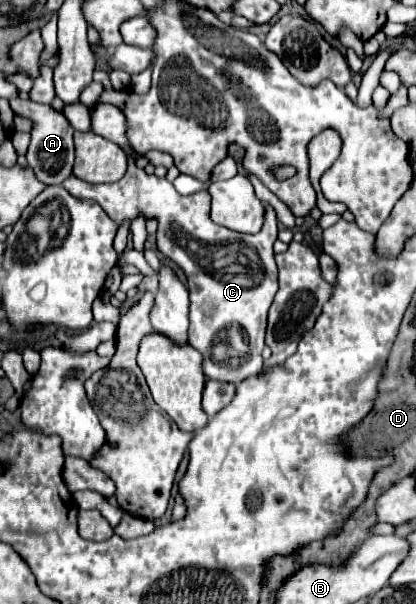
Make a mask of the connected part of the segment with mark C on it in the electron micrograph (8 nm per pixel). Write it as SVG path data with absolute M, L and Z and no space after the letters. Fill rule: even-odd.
M99 105L93 113L91 113L91 131L97 135L103 135L105 139L121 145L125 149L125 153L129 155L129 167L127 173L121 181L117 183L99 183L99 185L91 185L83 179L77 179L75 175L71 175L69 179L63 181L63 187L77 199L93 199L97 201L107 213L109 217L115 219L115 223L121 223L123 219L133 221L139 213L145 213L145 217L155 217L159 221L159 229L157 229L157 249L167 255L169 259L173 259L187 275L189 281L189 299L191 299L191 307L189 307L189 343L203 355L203 371L209 379L217 379L217 381L227 381L227 383L241 383L241 379L253 377L261 371L263 367L263 357L261 351L265 347L265 327L267 327L267 311L273 303L273 297L277 293L277 265L273 259L273 243L277 239L277 219L275 219L275 209L271 205L265 205L265 221L259 233L255 235L245 235L245 233L237 233L231 231L227 227L221 227L217 223L211 221L209 217L209 193L207 191L197 191L193 195L179 195L173 185L167 179L157 179L155 175L147 175L143 169L135 167L135 159L131 157L131 147L129 141L125 139L125 117L121 115L121 111L117 111L117 107L113 105ZM229 327L229 331L237 331L241 329L243 333L243 345L241 349L235 349L231 345L225 345L221 331Z

